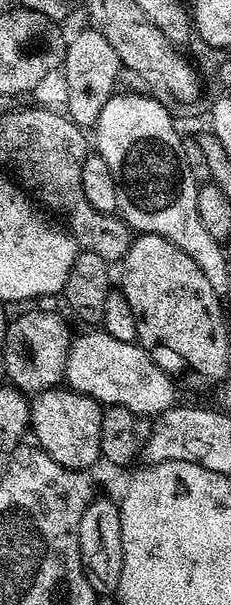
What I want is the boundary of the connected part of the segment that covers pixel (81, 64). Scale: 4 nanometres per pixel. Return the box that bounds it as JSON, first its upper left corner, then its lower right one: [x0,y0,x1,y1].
[65,29,124,129]

